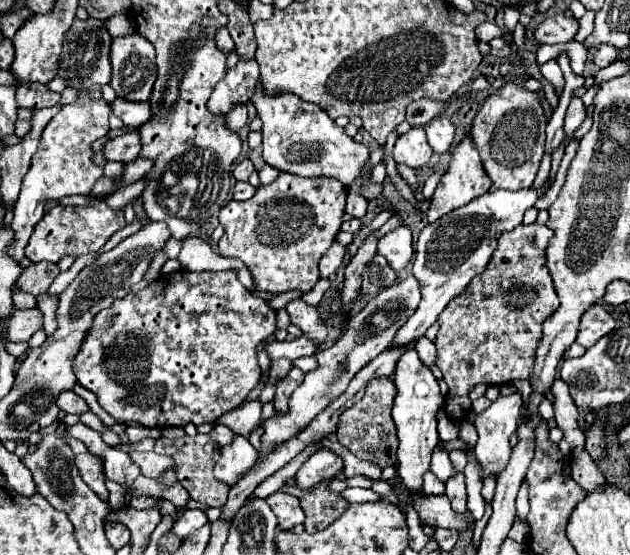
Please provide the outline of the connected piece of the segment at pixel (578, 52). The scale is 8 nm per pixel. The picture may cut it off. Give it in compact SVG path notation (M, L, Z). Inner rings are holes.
M573 42L573 44L557 44L557 46L543 46L539 44L539 48L563 48L563 52L569 54L571 58L571 68L575 74L583 74L585 66L585 58L587 58L587 50L581 42Z

